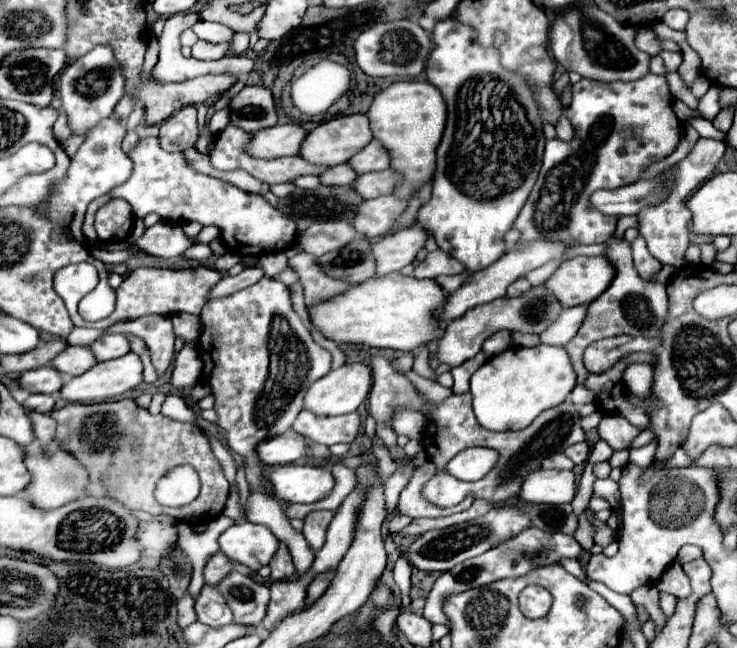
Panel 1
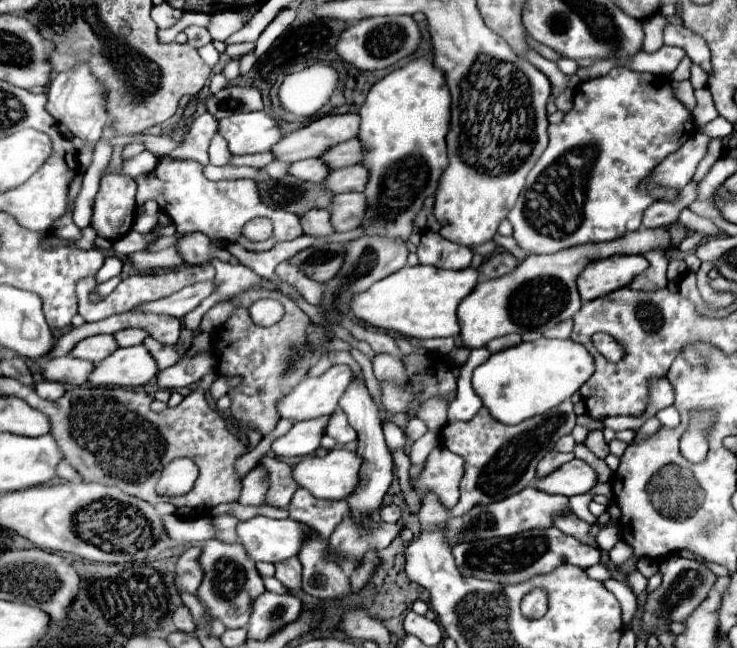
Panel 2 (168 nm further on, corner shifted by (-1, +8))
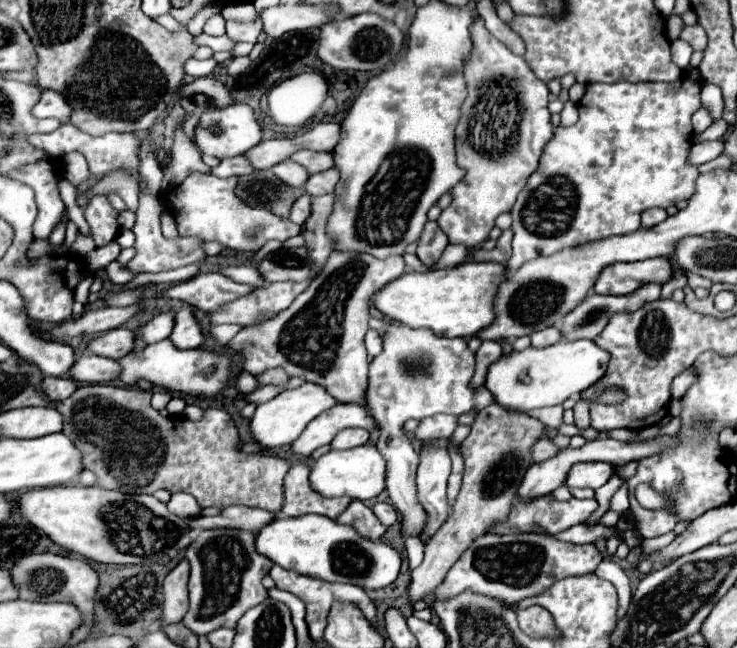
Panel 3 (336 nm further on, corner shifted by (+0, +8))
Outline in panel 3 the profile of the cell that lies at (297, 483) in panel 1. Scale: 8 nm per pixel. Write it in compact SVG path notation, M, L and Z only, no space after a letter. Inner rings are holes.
M364 444L352 450L332 450L310 466L310 482L322 496L350 496L356 500L376 498L384 488L386 460L374 444Z

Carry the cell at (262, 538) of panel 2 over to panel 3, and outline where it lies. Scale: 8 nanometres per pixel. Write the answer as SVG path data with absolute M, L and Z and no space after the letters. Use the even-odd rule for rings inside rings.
M304 514L298 518L276 518L256 534L256 548L274 564L326 582L348 582L366 590L386 588L400 572L400 554L382 540L360 536L354 526L340 524L328 516Z

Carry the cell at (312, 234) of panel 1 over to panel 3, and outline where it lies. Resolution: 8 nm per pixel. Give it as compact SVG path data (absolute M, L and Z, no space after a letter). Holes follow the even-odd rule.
M302 194L302 196L298 196L296 202L292 204L288 220L294 222L294 224L298 224L298 226L302 226L302 224L306 222L306 216L310 216L310 198L308 198L306 194Z

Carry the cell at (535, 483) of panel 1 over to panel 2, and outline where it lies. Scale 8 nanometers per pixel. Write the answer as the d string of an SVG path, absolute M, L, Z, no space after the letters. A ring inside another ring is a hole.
M571 460L563 466L559 466L555 472L537 478L535 488L547 494L561 494L561 496L575 496L575 494L585 494L589 492L597 482L595 472L591 466L587 466L583 460Z

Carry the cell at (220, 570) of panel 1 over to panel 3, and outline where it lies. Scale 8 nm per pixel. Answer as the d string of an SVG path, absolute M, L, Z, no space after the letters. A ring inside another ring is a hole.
M180 560L178 566L166 576L166 580L162 584L162 592L164 592L162 614L160 614L162 626L180 622L182 616L186 614L186 608L188 608L188 576L190 576L188 560Z

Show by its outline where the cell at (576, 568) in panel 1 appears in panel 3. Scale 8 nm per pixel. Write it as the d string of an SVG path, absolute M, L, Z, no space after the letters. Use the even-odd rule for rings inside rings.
M602 562L598 568L596 568L596 576L602 578L602 580L608 580L616 586L618 590L618 598L620 598L620 610L618 610L618 618L622 618L626 614L626 608L630 604L630 582L628 582L628 576L624 574L624 570L616 564L616 562Z

